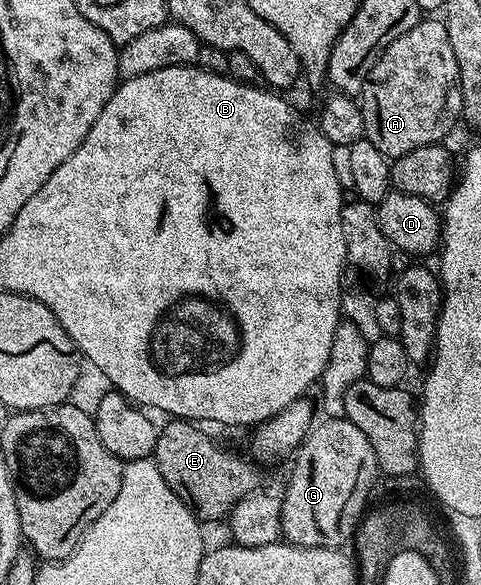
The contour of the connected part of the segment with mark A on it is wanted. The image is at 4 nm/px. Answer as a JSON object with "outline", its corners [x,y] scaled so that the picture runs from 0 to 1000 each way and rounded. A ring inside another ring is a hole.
{"outline":[[[877,31],[869,41],[854,44],[846,58],[830,58],[821,72],[813,72],[792,87],[792,96],[759,135],[759,145],[746,166],[757,238],[767,239],[798,267],[823,270],[838,263],[854,263],[854,256],[871,256],[871,250],[919,244],[925,231],[960,203],[958,183],[963,161],[954,140],[954,106],[946,106],[946,92],[938,87],[938,72],[929,65],[925,36],[917,31]]]}

